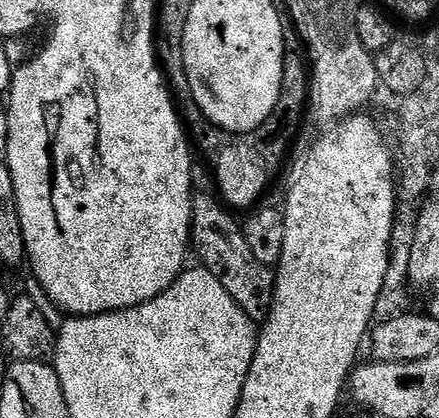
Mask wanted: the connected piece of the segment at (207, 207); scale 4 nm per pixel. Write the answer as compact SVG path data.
M197 192L192 203L191 244L194 246L195 256L197 253L204 260L201 261L203 268L209 269L222 283L222 287L226 287L226 291L230 291L230 295L240 304L244 314L254 323L262 323L267 319L268 310L272 307L277 274L269 266L258 263L258 259L254 259L254 251L250 251L250 243L246 243L246 235L241 222L239 220L236 222L231 217L233 214L215 196L213 197L208 193Z

